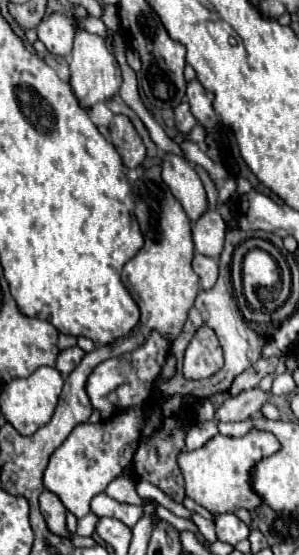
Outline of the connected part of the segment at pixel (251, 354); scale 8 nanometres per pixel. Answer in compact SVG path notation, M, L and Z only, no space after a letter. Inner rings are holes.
M229 231L229 237L227 237L227 247L219 259L219 279L215 283L215 287L211 291L201 291L195 299L195 311L191 311L191 315L187 317L185 321L185 327L181 331L181 335L171 343L171 353L175 355L177 359L177 365L175 365L175 375L167 381L159 381L157 383L157 389L163 393L163 395L187 395L187 393L193 393L195 397L199 399L205 399L205 397L211 397L215 393L223 393L223 391L229 391L233 379L237 375L241 375L245 369L249 369L259 357L261 357L261 349L265 345L265 337L261 337L259 333L255 333L243 319L243 313L239 311L237 307L237 301L233 297L233 287L231 287L231 273L229 273L229 263L231 263L231 255L233 255L233 249L237 243L241 243L245 237L241 231ZM201 325L211 325L211 329L217 333L219 341L221 341L221 347L223 347L223 353L225 353L225 367L215 375L215 377L209 377L209 379L203 379L203 381L187 381L183 377L183 371L181 371L181 365L183 365L183 353L185 353L185 347L187 347L187 341L191 341L193 333L201 327Z

